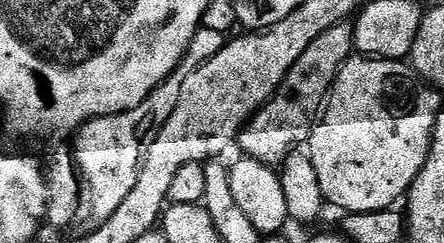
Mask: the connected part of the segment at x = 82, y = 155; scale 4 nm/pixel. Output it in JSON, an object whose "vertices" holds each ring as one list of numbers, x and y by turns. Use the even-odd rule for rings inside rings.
{"vertices":[[208,27,198,29,177,70,149,98,139,103,139,107,129,109,126,113,97,117,77,130,75,134,77,142,73,145,72,156,75,158,84,192,87,194,87,209,89,205,95,222,109,221,115,215,115,211,119,211,119,205,127,199,127,195,131,195,131,187,135,187,139,179,141,162,151,140,151,130,165,125,167,119,171,119,171,111,175,111,179,103,179,91,183,87,183,79,191,75,193,69,203,67,203,63,219,55,226,40,226,34,221,34,217,29,208,29]]}

